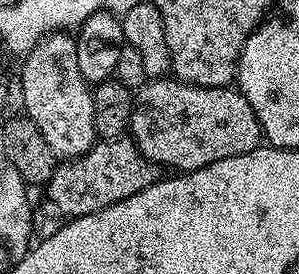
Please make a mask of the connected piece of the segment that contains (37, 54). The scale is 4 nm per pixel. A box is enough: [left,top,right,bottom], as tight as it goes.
[21,32,99,160]

